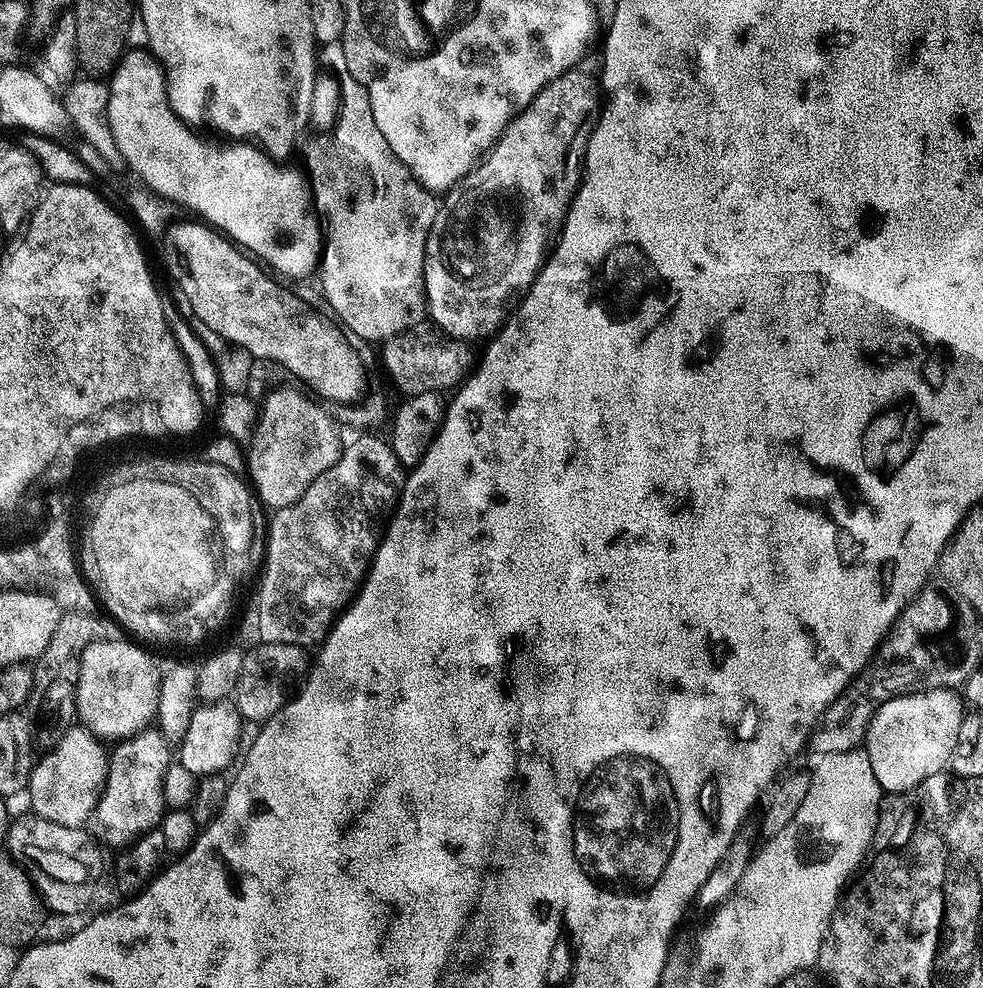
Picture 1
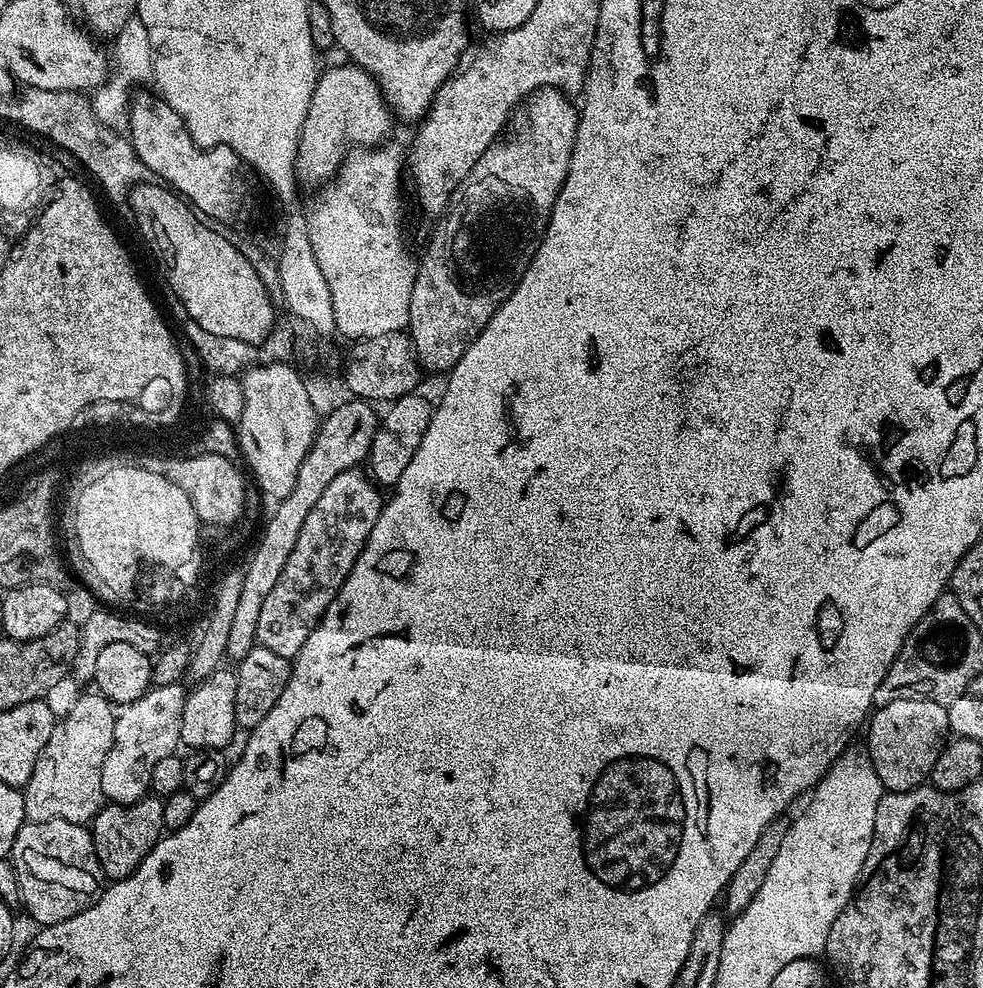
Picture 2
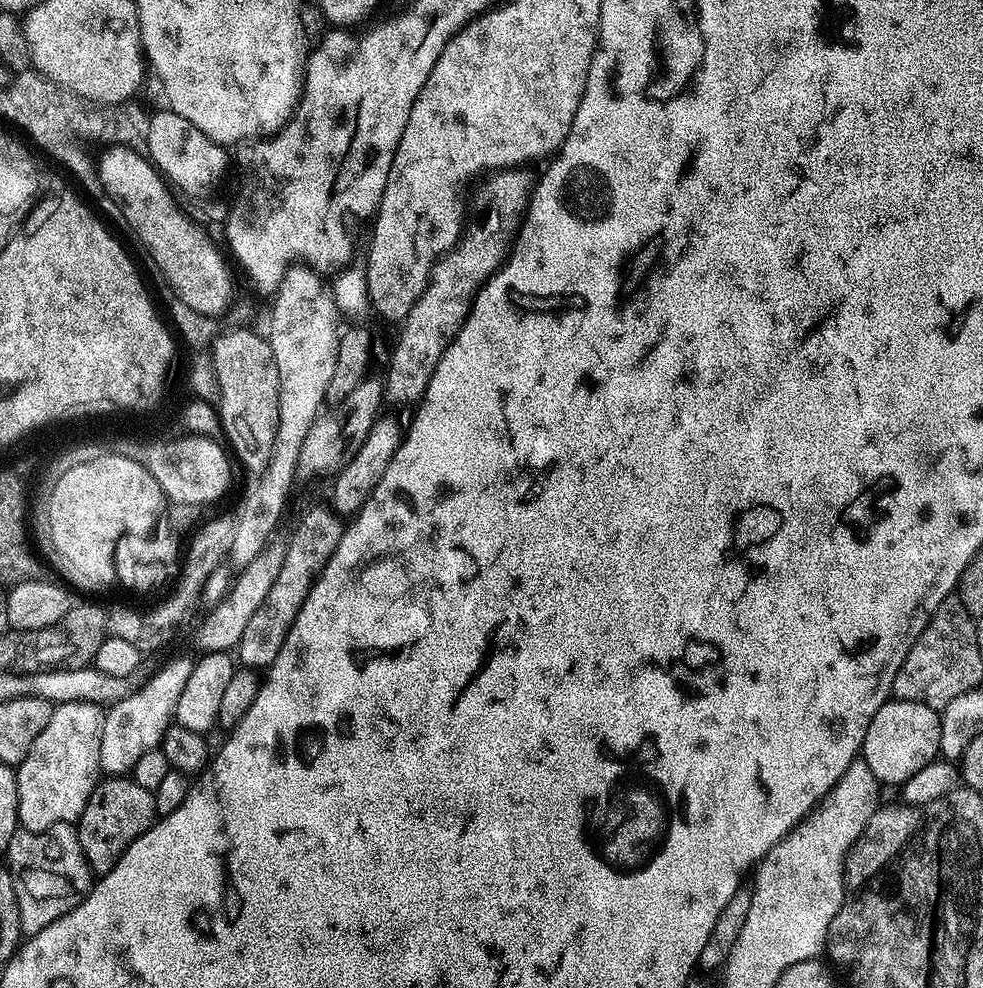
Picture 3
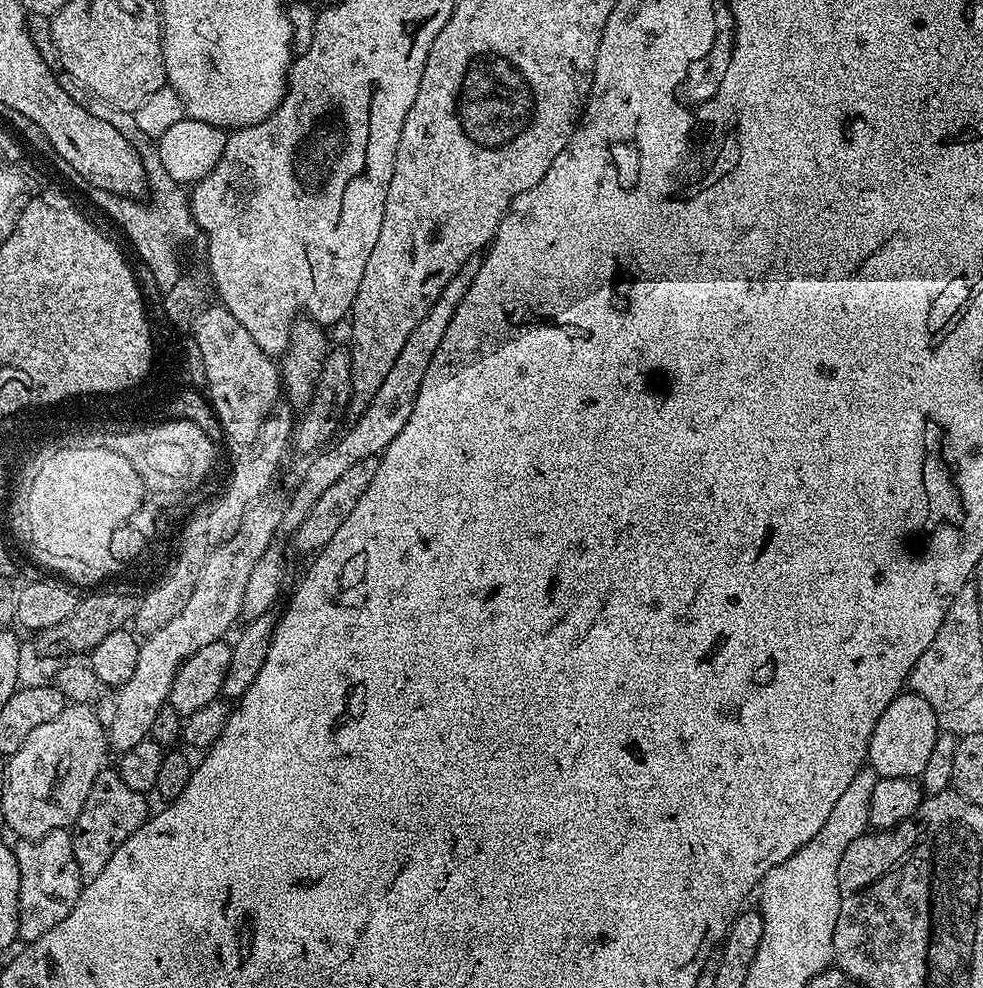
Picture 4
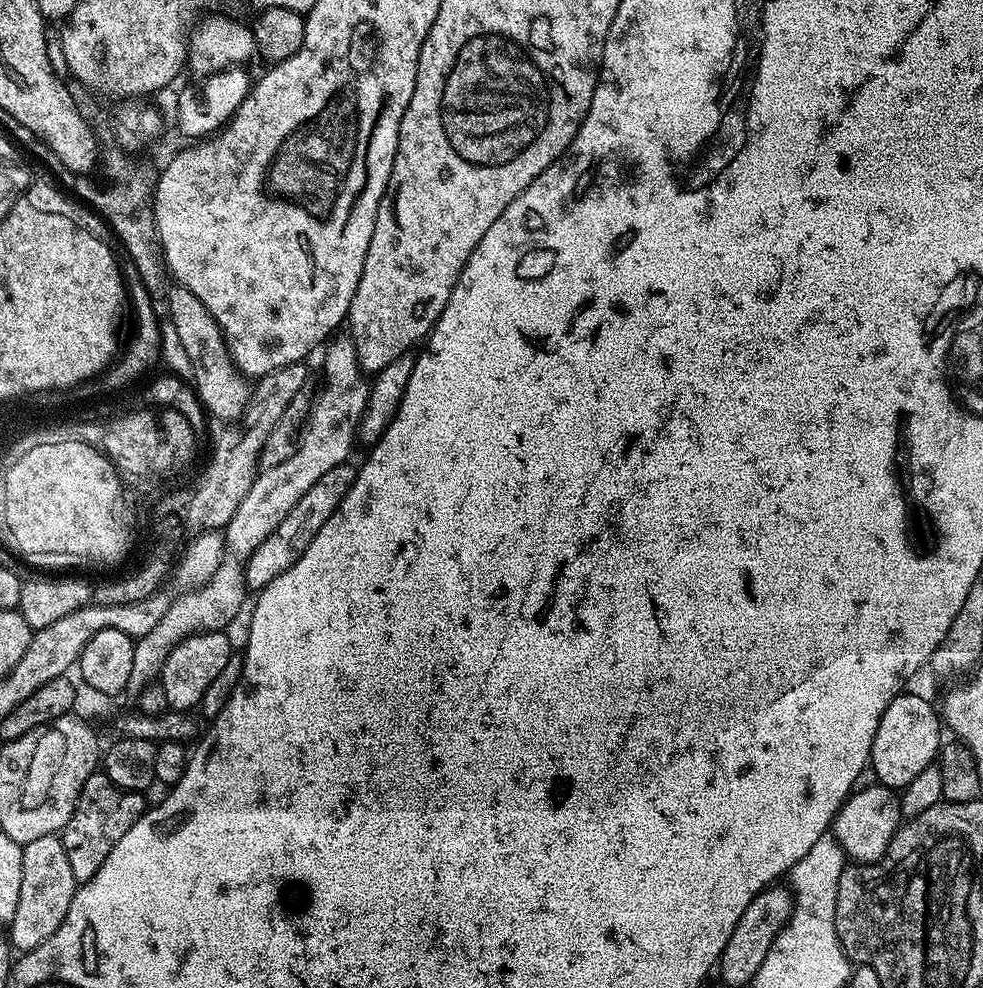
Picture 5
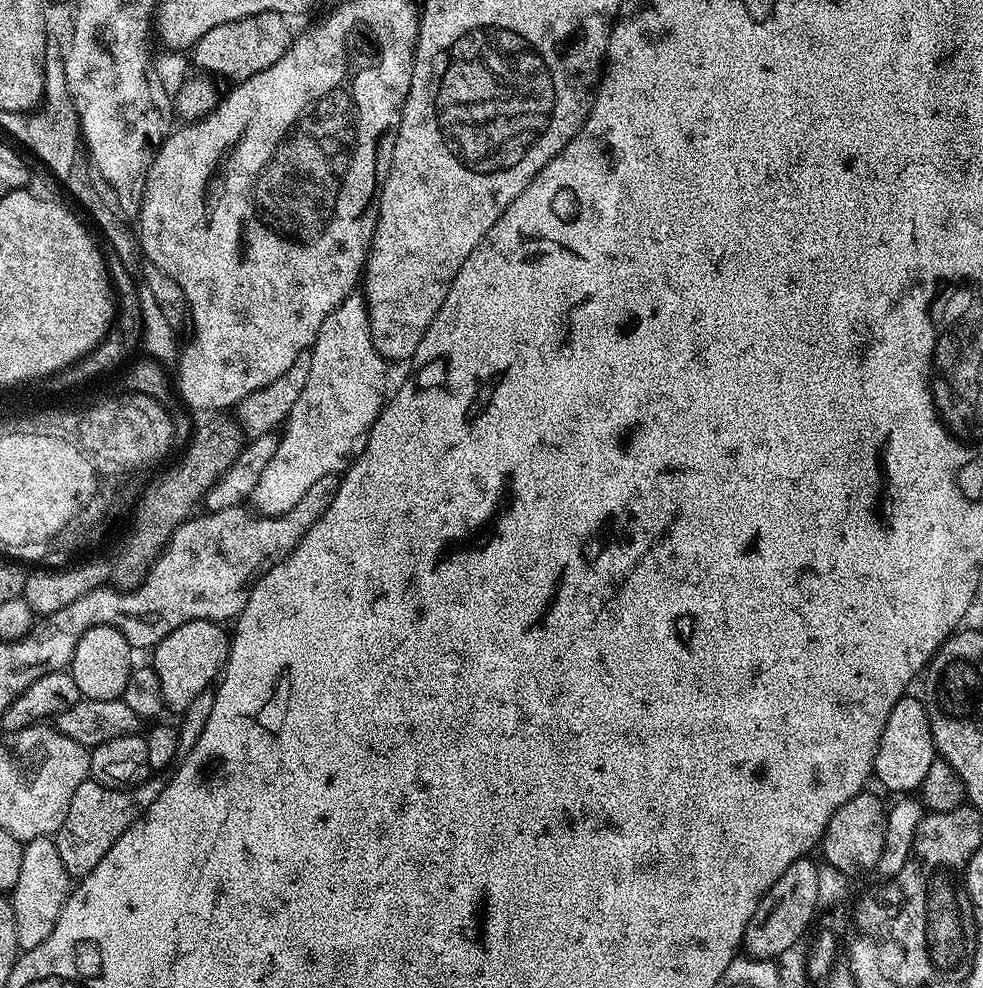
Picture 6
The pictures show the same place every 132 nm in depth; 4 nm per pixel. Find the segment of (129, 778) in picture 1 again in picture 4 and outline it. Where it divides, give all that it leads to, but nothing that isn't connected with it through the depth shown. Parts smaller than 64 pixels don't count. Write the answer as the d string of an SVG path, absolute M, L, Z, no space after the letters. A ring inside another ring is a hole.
M190 594L190 602L182 606L182 611L171 622L166 622L162 630L149 632L143 637L134 675L130 682L121 684L114 692L116 705L112 708L112 721L109 719L106 724L108 743L113 753L130 750L130 746L138 746L138 742L151 737L154 718L158 718L158 710L168 704L170 688L174 686L174 678L182 662L186 662L190 654L198 654L202 646L210 646L210 642L225 639L233 631L234 625L230 618L226 618L226 622L214 622L208 616L208 608L212 608L208 606L208 600L208 596Z

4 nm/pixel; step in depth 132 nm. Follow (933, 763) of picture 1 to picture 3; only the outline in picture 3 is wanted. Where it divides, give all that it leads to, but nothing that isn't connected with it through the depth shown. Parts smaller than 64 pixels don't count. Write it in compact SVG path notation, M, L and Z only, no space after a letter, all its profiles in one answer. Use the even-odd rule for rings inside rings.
M889 699L866 730L862 759L881 785L903 786L922 766L940 756L940 712L913 700Z

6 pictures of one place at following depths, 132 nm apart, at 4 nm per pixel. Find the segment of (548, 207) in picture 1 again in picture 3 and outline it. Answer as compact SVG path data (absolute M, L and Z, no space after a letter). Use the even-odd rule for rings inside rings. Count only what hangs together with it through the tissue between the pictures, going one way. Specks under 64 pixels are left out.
M500 170L489 176L492 177L472 196L472 208L470 204L470 215L460 239L437 260L428 275L424 293L402 321L404 329L396 340L396 349L388 364L388 377L382 380L389 401L415 405L424 399L424 391L428 389L438 362L466 322L472 300L495 272L504 267L505 260L512 253L512 245L520 233L528 202L532 199L534 180L524 170Z

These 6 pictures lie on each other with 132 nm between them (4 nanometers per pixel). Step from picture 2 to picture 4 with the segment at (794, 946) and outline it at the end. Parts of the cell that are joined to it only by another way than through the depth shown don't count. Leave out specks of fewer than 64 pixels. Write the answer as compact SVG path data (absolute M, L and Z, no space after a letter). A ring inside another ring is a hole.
M871 767L861 768L860 773L850 782L846 794L834 802L830 818L802 850L798 850L786 862L774 866L760 881L758 889L758 908L772 908L764 920L817 920L820 916L838 916L840 891L838 890L838 862L854 838L865 835L869 827L870 794L873 782L870 780ZM780 908L780 912L776 912Z

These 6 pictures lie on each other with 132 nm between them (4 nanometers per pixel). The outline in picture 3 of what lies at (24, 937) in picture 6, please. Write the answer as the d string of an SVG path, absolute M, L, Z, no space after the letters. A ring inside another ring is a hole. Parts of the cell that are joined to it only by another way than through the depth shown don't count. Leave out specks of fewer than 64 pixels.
M55 824L41 832L17 830L10 838L6 853L6 864L10 868L17 864L22 869L28 888L47 893L58 890L92 887L94 873L82 854L82 846L76 839L76 829L72 824Z

